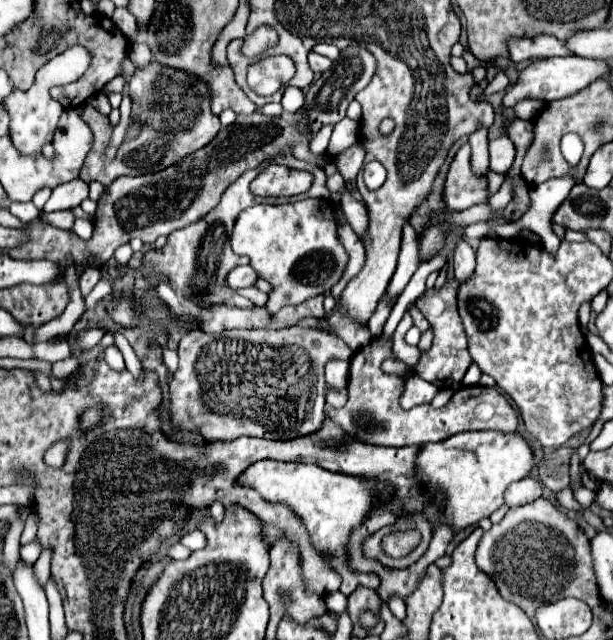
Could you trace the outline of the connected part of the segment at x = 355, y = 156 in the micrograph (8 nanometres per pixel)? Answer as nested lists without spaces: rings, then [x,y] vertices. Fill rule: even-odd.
[[[359,141],[337,155],[335,165],[341,171],[341,175],[345,177],[346,182],[356,180],[361,167],[363,167],[363,157],[365,157],[365,147],[361,147]]]

